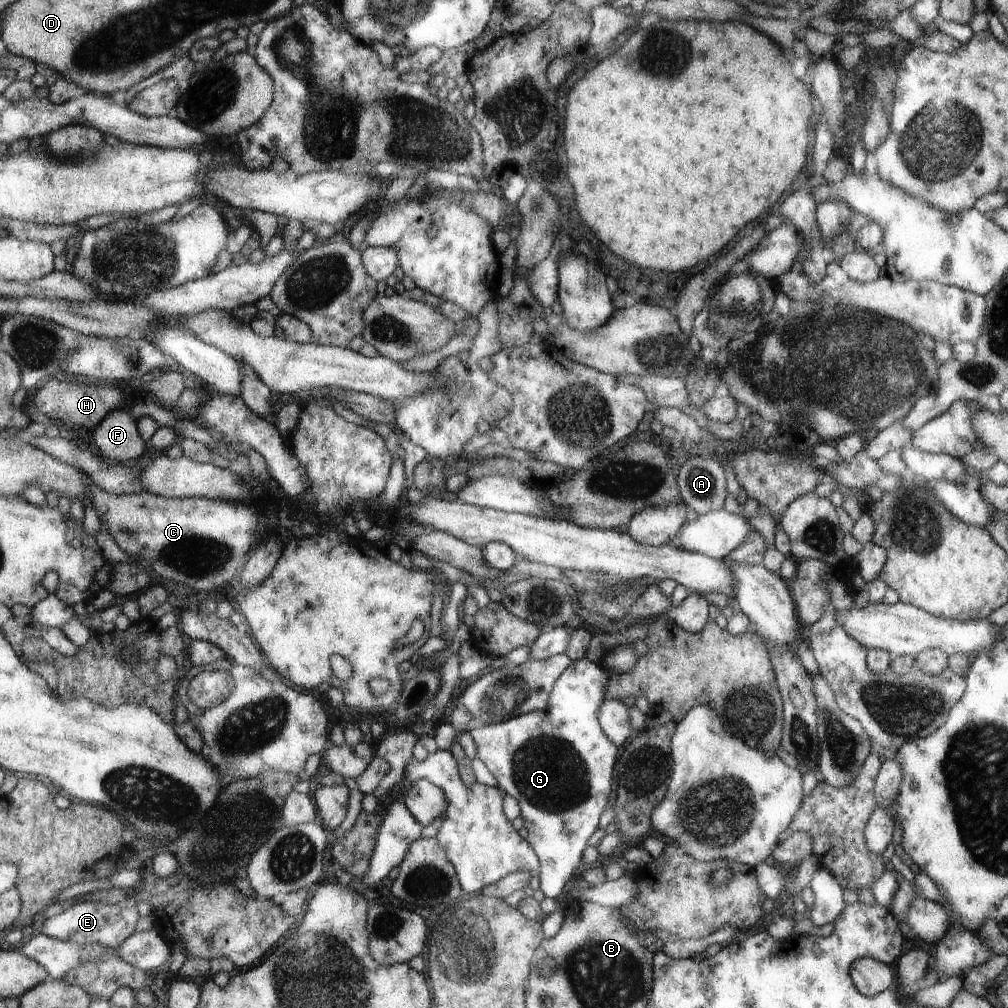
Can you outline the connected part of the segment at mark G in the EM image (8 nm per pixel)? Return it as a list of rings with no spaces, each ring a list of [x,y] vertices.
[[[575,659],[571,661],[557,680],[553,683],[548,697],[545,701],[545,706],[540,709],[535,709],[520,715],[511,717],[510,719],[498,722],[489,723],[481,727],[472,727],[471,734],[473,735],[473,742],[476,748],[475,758],[478,764],[484,766],[496,780],[496,786],[505,795],[511,796],[517,801],[520,816],[523,820],[523,827],[527,830],[526,838],[529,841],[529,846],[537,853],[538,870],[535,874],[539,880],[539,890],[541,890],[544,897],[551,898],[551,900],[559,900],[563,897],[569,882],[576,878],[577,872],[580,870],[582,864],[580,861],[584,848],[587,847],[586,842],[593,831],[598,828],[599,816],[603,812],[603,808],[607,806],[607,798],[611,792],[611,772],[613,772],[613,765],[617,758],[617,747],[602,733],[596,714],[601,703],[606,699],[606,686],[608,685],[609,673],[601,667],[598,662],[592,663],[587,660]]]

